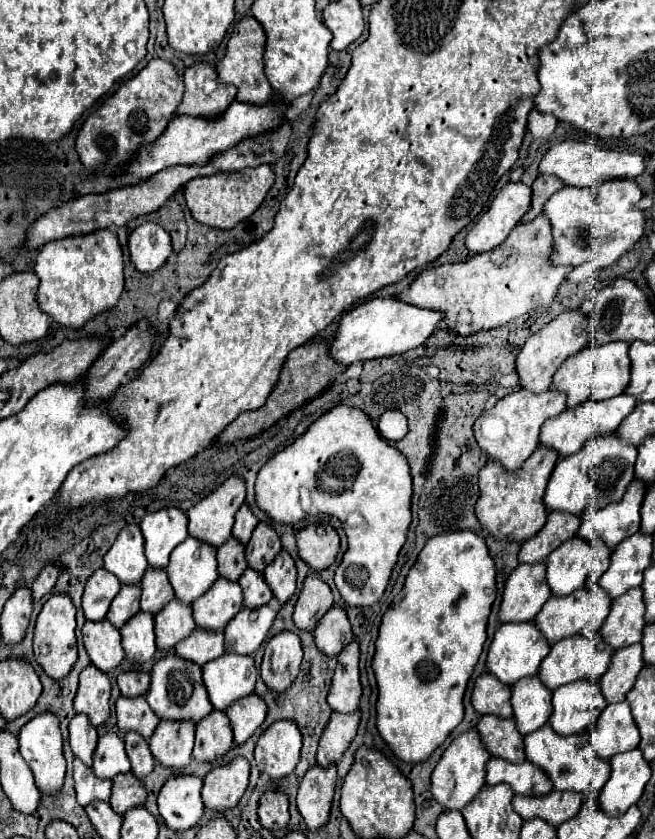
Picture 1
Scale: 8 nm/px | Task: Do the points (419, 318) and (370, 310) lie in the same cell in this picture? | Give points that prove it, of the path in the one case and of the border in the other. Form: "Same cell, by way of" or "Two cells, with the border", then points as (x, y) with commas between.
Same cell, by way of (394, 316)

